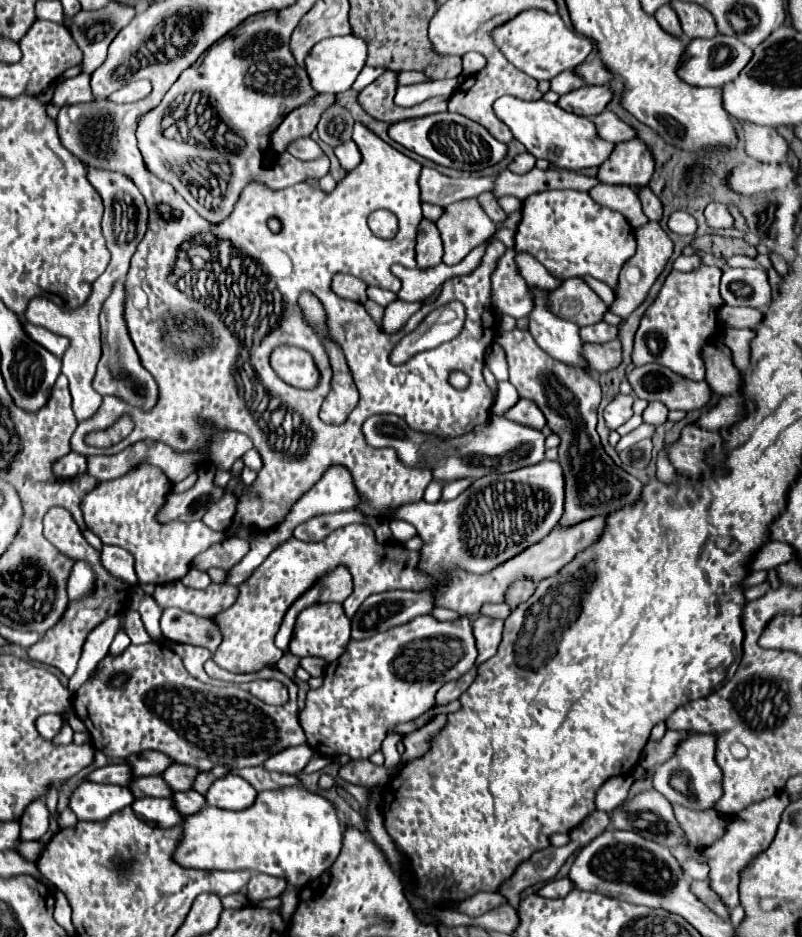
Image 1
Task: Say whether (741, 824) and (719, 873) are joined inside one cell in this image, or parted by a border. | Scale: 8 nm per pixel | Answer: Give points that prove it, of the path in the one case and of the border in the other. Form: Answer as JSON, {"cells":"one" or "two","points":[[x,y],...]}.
{"cells":"one","points":[[729,849]]}

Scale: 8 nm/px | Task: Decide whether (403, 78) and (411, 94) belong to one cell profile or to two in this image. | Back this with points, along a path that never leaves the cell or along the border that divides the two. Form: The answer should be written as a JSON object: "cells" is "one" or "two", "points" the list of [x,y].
{"cells":"two","points":[[397,86],[413,85],[414,83],[423,83],[424,81],[429,80]]}

